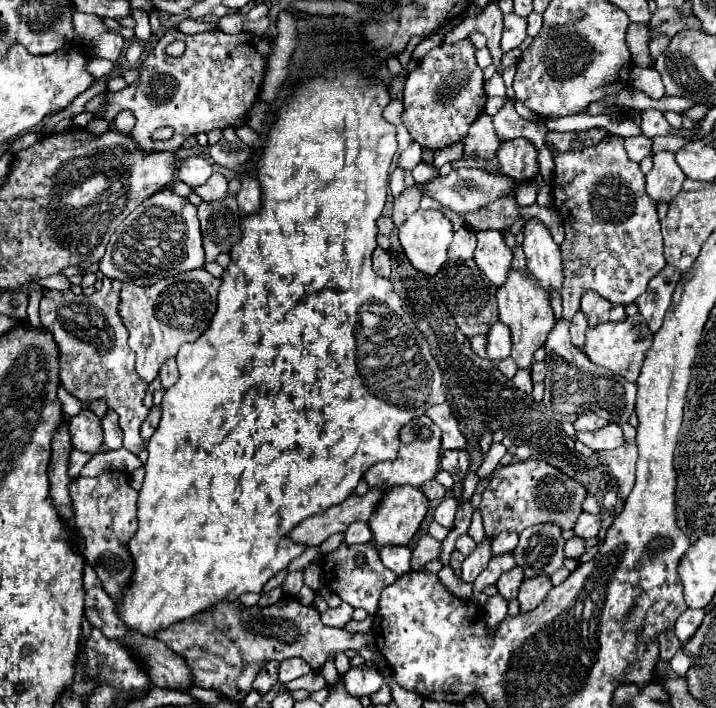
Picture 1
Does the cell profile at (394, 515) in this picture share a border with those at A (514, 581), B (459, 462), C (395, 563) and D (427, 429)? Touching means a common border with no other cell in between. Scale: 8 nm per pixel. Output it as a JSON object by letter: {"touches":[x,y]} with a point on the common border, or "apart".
{"A":"apart","B":"apart","C":{"touches":[392,545]},"D":{"touches":[404,484]}}

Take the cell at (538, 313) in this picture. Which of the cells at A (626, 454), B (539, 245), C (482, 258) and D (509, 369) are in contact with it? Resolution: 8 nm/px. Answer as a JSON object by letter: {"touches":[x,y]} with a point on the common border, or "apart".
{"A":"apart","B":{"touches":[537,284]},"C":{"touches":[506,280]},"D":{"touches":[514,362]}}

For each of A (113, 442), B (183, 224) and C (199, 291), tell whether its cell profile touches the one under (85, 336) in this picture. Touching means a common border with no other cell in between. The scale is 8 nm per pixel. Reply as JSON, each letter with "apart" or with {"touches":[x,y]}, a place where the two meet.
{"A":{"touches":[118,424]},"B":{"touches":[114,278]},"C":{"touches":[128,336]}}

